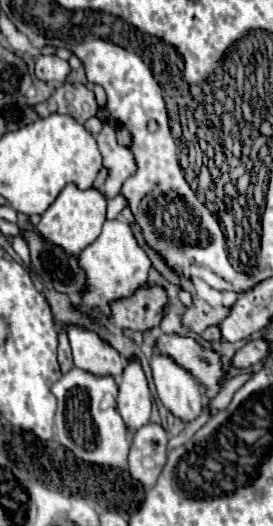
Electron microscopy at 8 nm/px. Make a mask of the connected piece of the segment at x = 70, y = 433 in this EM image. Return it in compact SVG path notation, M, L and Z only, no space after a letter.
M73 366L57 384L53 384L53 394L59 404L55 414L55 434L65 448L77 458L93 464L123 466L127 462L131 432L127 432L127 426L117 412L117 382L113 376L95 376Z

